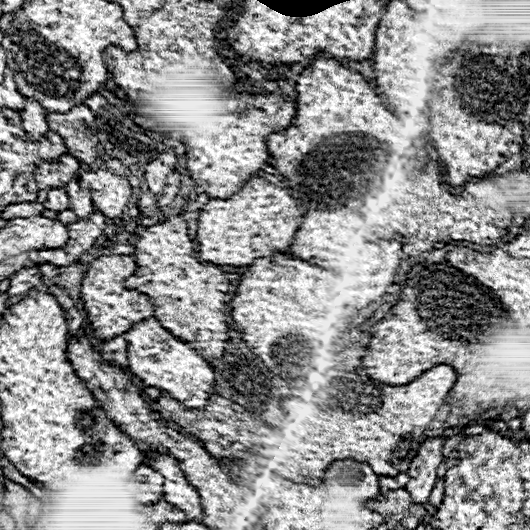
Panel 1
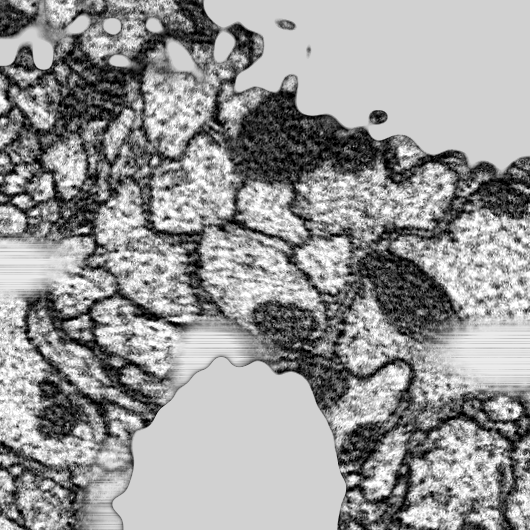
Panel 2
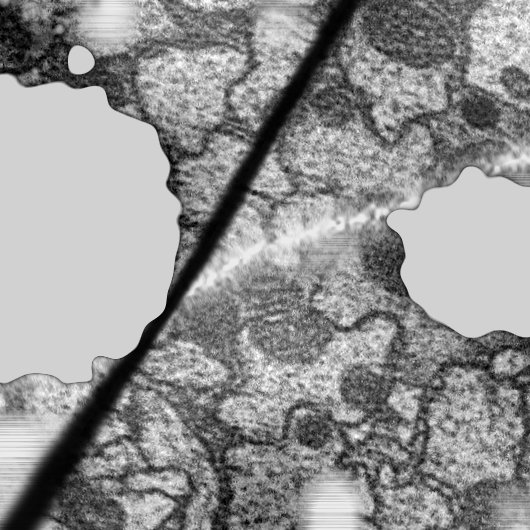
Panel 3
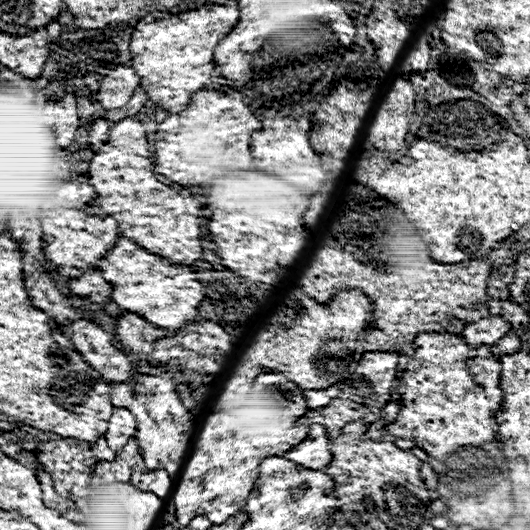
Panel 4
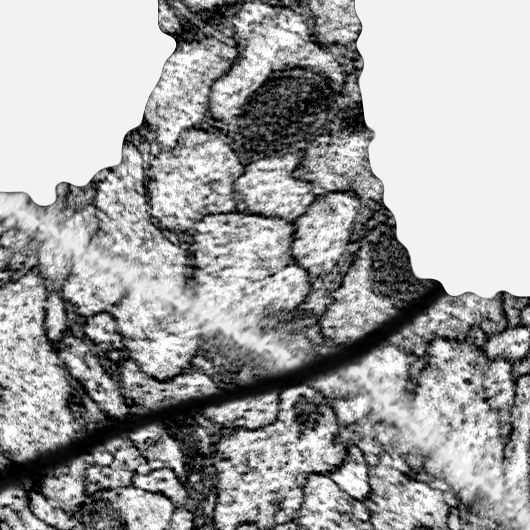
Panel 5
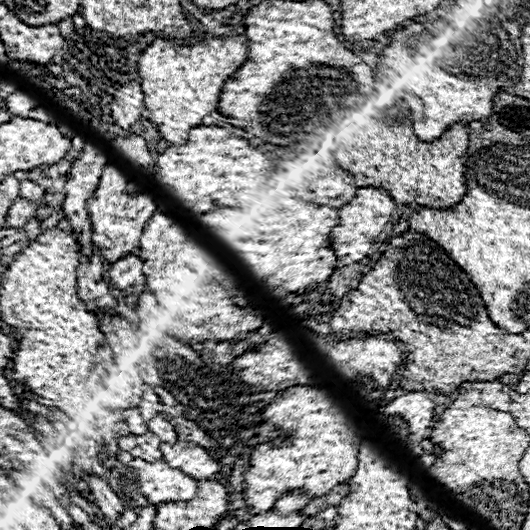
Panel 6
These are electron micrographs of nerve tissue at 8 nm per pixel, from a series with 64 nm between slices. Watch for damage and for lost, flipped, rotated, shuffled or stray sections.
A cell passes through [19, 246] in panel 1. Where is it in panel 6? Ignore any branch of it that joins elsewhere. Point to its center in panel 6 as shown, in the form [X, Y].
[22, 144]

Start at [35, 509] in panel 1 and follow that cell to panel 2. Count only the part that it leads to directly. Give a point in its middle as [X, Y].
[2, 486]

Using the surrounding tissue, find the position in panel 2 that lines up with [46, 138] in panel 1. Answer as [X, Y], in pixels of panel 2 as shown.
[8, 118]

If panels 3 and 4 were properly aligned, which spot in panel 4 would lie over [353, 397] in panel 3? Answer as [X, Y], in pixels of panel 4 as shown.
[327, 368]

